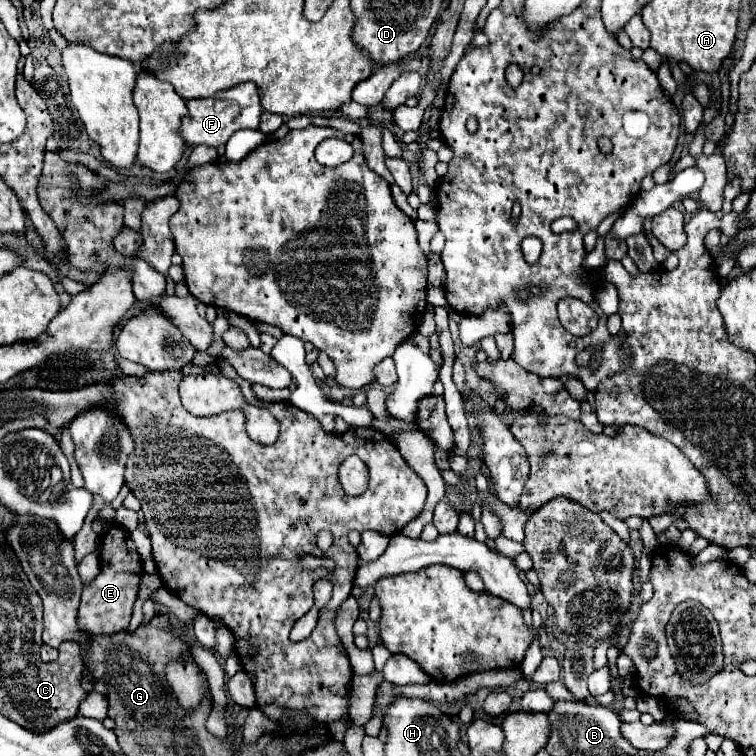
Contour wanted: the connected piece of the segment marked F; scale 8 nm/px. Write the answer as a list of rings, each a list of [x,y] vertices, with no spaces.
[[[246,81],[246,83],[240,83],[240,85],[230,87],[226,91],[220,91],[210,99],[208,97],[206,99],[190,99],[190,101],[186,101],[186,105],[188,105],[190,113],[188,113],[188,117],[182,119],[180,135],[182,135],[182,139],[188,147],[226,145],[226,141],[232,137],[234,131],[238,131],[238,129],[258,129],[260,113],[262,113],[258,87],[252,81]]]

